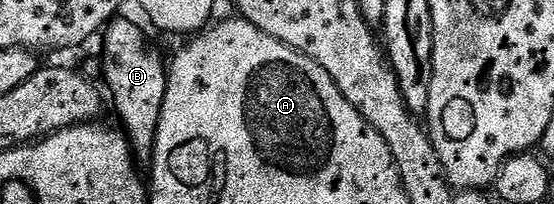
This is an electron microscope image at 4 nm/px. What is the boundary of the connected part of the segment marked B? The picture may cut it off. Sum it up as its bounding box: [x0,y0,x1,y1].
[101,17,168,164]

